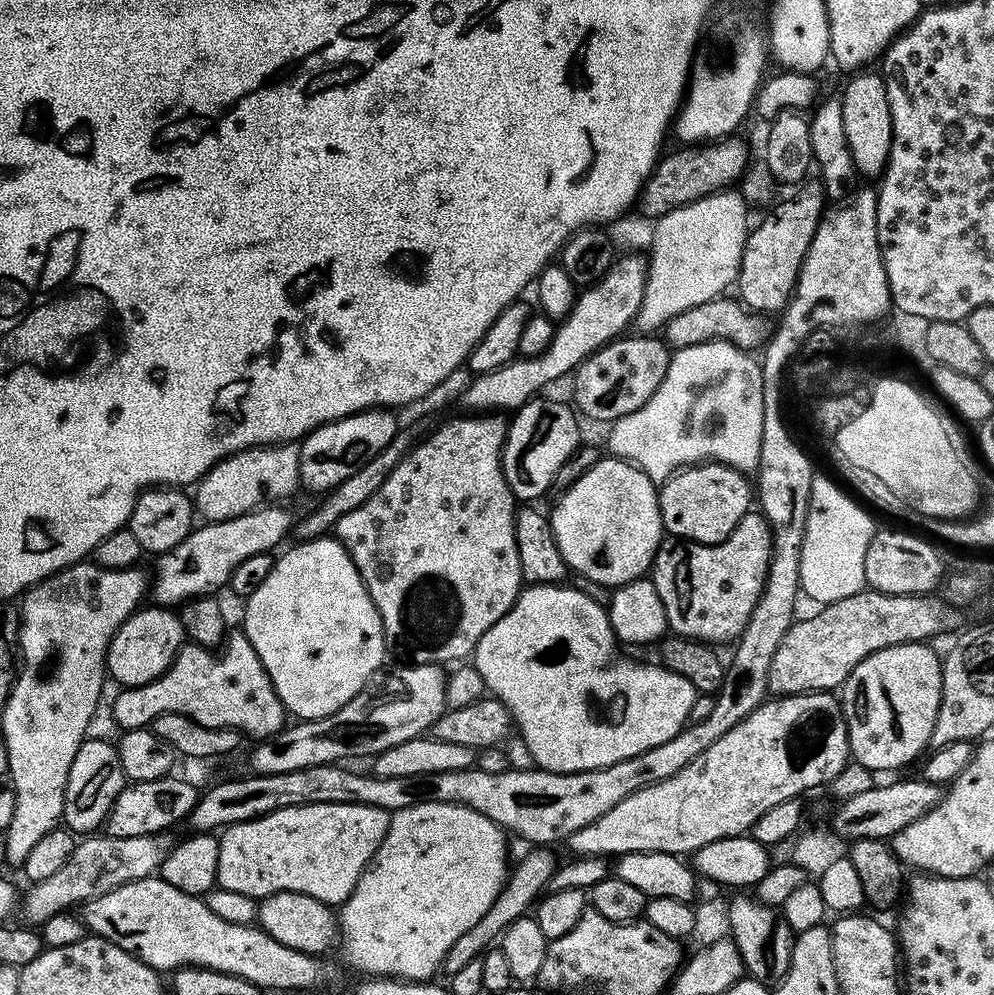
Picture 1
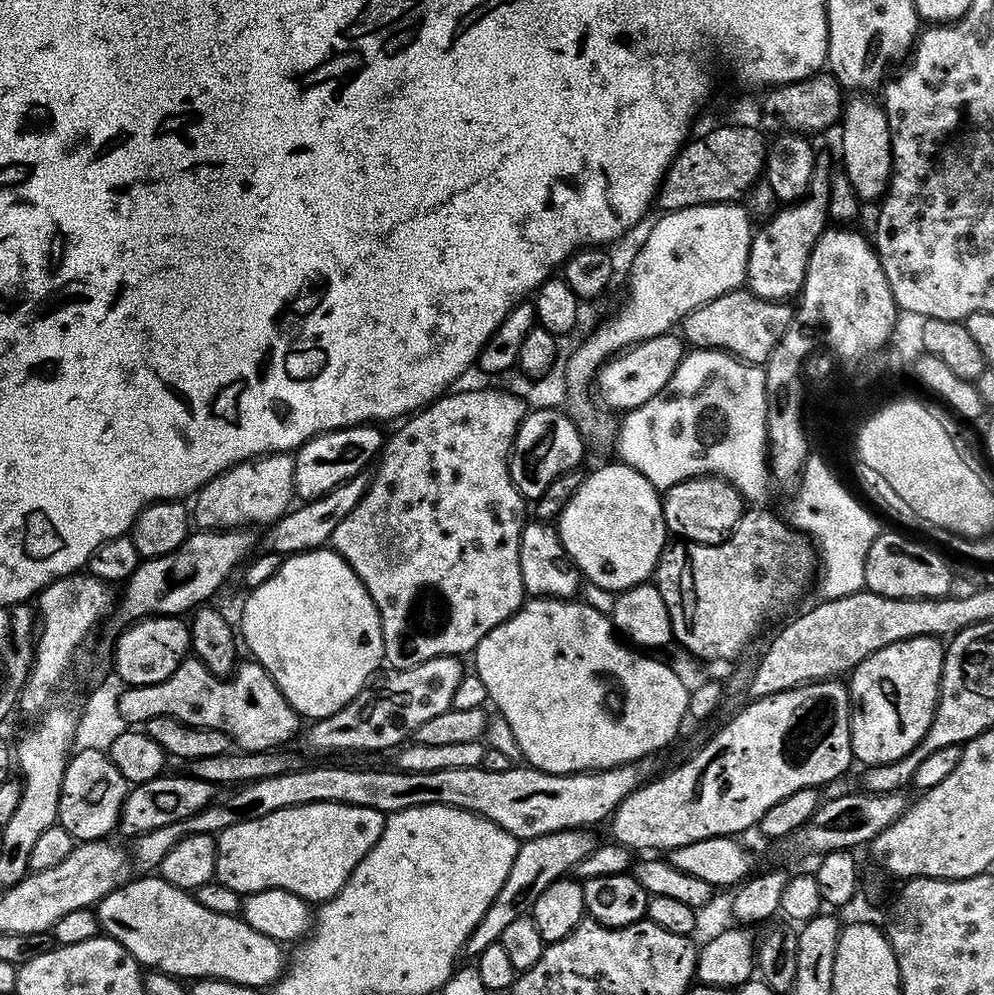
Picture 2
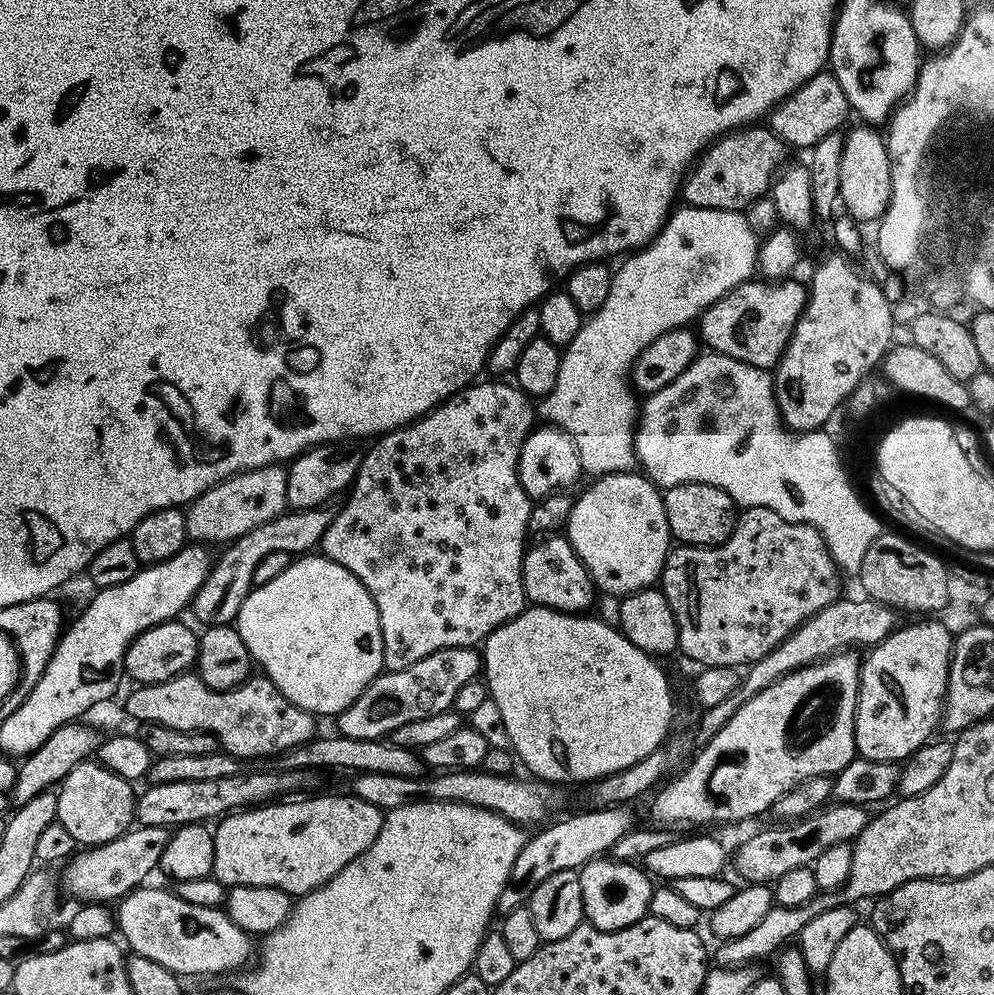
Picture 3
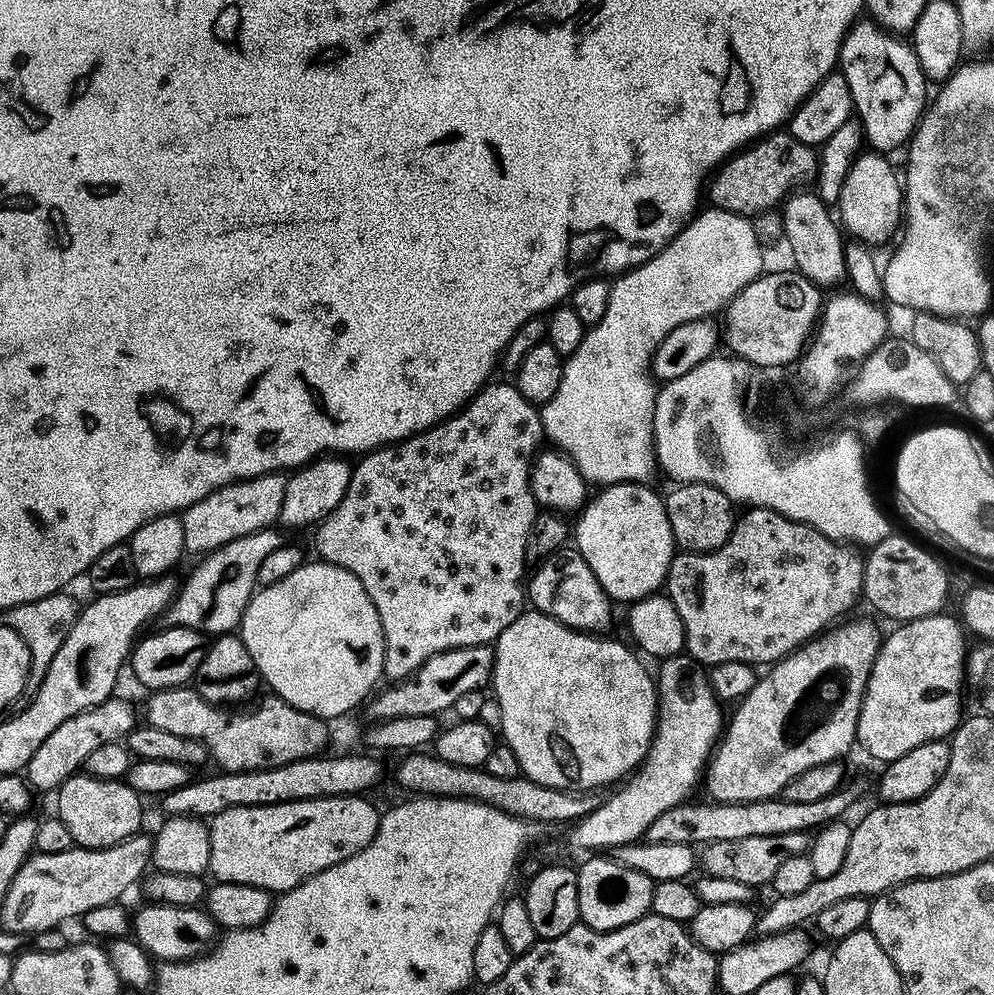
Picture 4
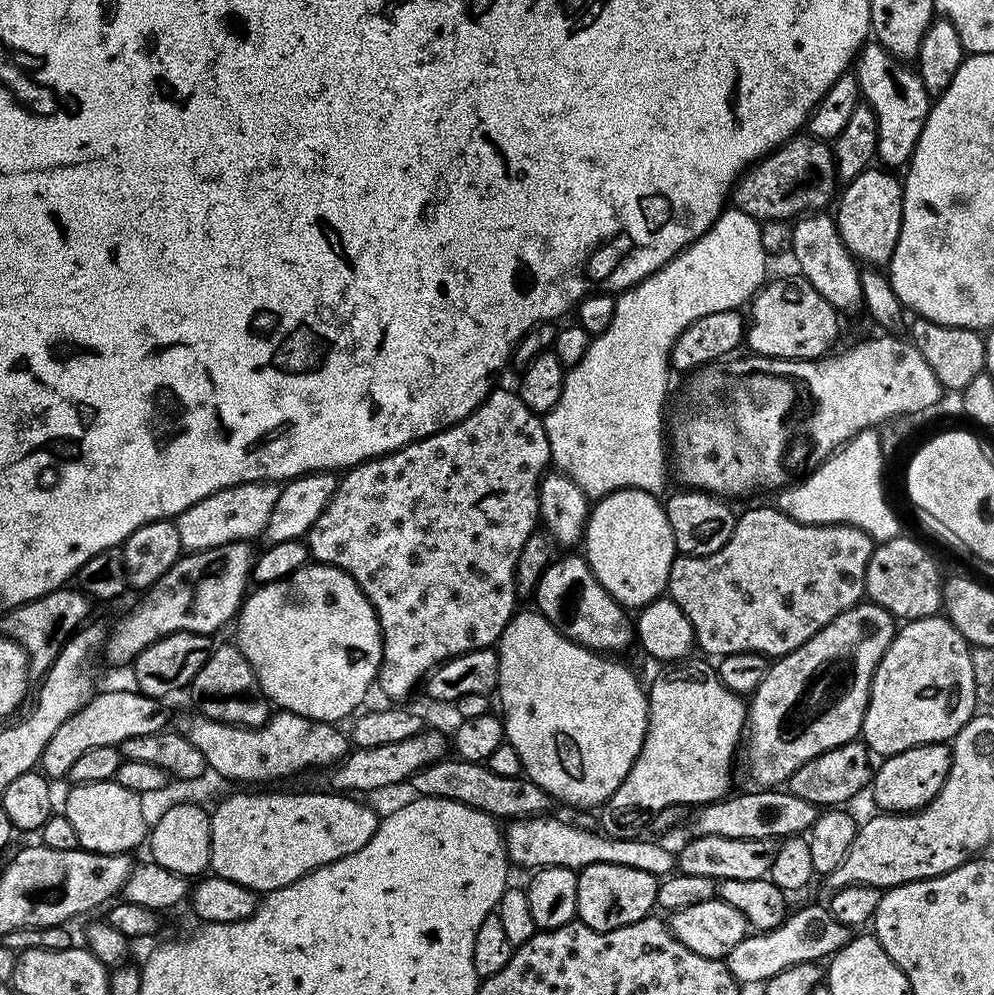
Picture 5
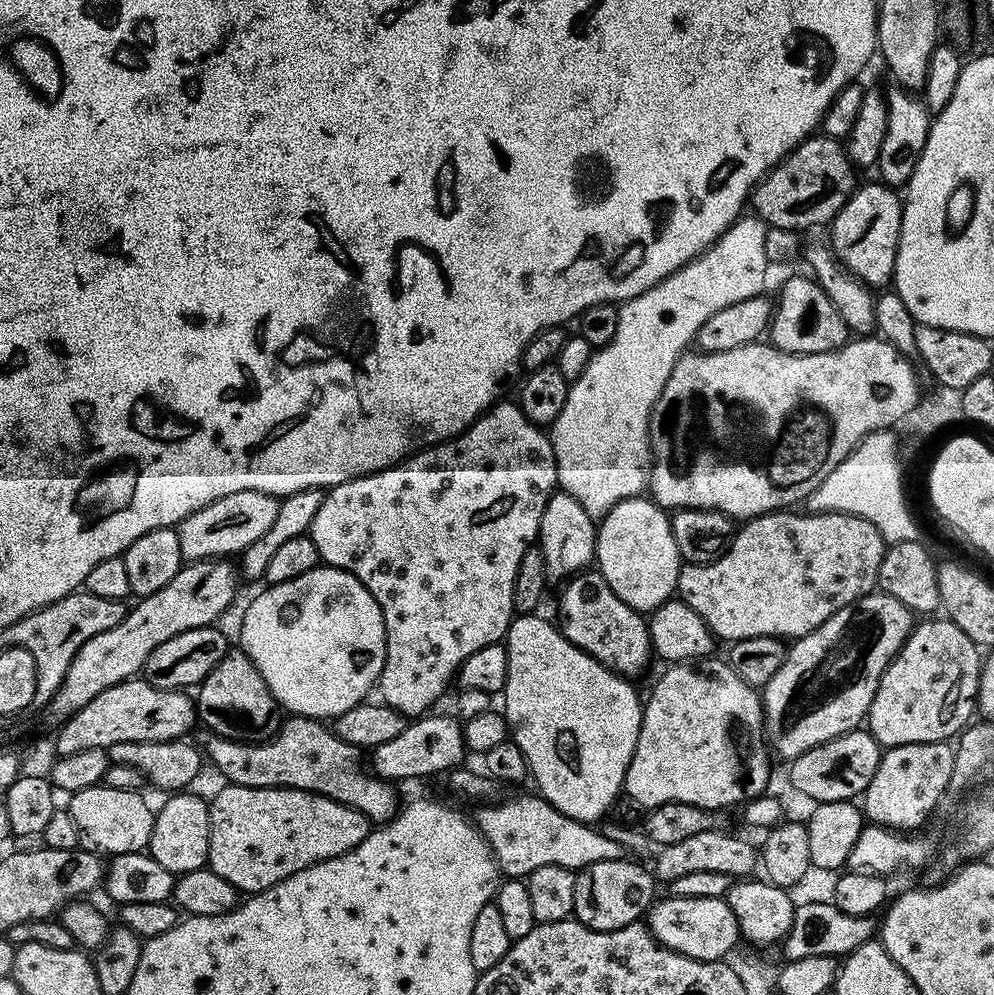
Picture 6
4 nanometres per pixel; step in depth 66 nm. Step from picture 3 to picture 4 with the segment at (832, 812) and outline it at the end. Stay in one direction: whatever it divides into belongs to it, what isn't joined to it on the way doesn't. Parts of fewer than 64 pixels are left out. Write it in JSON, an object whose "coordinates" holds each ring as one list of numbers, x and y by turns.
{"coordinates":[[806,832,790,834,757,834,754,838,734,838,734,842,714,842,703,845,698,864,707,875,714,878,730,878,730,882,746,882,753,890,759,884,771,885,774,874,778,874,786,858,803,856,810,847,810,836]]}

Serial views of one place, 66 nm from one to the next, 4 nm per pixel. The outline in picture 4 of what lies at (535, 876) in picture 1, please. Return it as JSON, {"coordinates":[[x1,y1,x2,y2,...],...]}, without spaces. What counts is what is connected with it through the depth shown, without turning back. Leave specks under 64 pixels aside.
{"coordinates":[[665,656,659,661,660,676,655,677,656,694,656,733,652,735,652,745,644,756,644,763,638,771,625,783,613,796,609,795,604,804,588,816,578,820,577,827,572,832,572,844,576,848,592,848,588,850,615,850,624,844,635,844,643,837,644,832,663,812,670,810,675,804,683,804,696,788,696,783,701,783,705,775,708,762,722,735,726,724,726,716,720,713,721,701,717,699,708,684,705,669,697,664,691,656]]}

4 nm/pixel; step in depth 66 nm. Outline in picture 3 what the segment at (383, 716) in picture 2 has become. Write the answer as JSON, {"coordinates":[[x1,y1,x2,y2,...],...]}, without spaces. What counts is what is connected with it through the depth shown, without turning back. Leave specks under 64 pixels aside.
{"coordinates":[[475,647,443,648,414,662,414,666,406,666,397,672,381,671,352,705,335,717,335,731,350,739,383,741,391,737,398,726,406,726,406,722,418,722,418,718,430,718,430,714,449,711,454,694,458,694,466,682,477,679,481,672,482,656]]}

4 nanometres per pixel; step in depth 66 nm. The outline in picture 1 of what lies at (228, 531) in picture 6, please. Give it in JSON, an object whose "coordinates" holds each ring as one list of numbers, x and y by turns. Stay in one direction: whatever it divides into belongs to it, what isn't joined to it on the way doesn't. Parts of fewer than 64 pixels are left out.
{"coordinates":[[295,443,265,444,259,448,248,448,245,452,236,452,226,459,218,461,198,481,194,488,194,508,197,513,204,515,205,521,229,520,238,518,255,508,267,506,273,502,284,502,295,488,299,489,300,483,300,450]]}

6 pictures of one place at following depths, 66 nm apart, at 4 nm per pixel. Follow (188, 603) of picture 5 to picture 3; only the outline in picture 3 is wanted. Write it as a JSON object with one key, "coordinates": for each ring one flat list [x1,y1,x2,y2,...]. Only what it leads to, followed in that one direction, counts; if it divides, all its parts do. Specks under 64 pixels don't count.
{"coordinates":[[325,506,322,508,285,510,270,522,262,522,262,526,258,526,231,541,221,551,225,552,221,556,215,557,210,574,206,578,206,582,202,582,202,586,196,595,194,609,196,608,196,616,201,620,201,625,232,624,235,621,242,602,254,587,252,582,254,569,258,566,258,562,262,562,262,558,279,552,289,554,311,553,319,545,330,526,334,515,333,509,330,509,331,507]]}

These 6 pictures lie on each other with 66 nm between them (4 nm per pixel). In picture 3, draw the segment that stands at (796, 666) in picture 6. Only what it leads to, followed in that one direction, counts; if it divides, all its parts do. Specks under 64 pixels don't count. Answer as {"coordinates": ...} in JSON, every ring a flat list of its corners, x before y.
{"coordinates":[[852,650,840,651,819,663,806,665,778,678,772,685,755,694,754,698,750,698,718,730,714,738,688,760,683,771,669,779,655,793,657,796,652,800,652,816,660,823,657,825,732,824,735,820,748,820,751,816,767,813,772,804,778,802,782,794,786,794,786,790,815,776,835,777,851,760,857,759,854,718,862,660,854,653]]}

